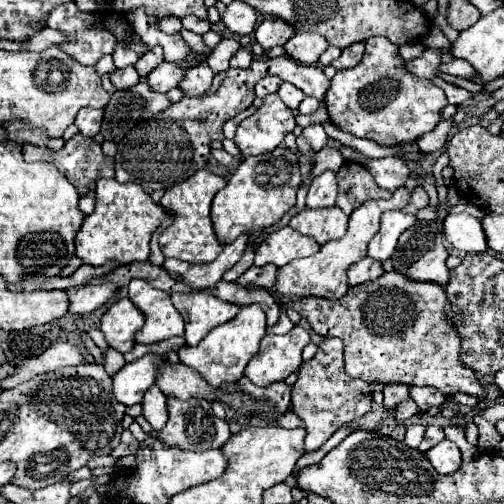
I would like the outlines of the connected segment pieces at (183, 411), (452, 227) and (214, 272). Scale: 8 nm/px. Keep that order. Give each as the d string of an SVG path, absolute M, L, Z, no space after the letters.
M168 399L168 423L160 433L152 433L154 437L162 439L164 445L170 447L180 447L180 449L192 449L192 451L202 451L202 449L212 449L212 447L222 447L230 439L230 427L224 419L216 419L212 413L212 403L206 399Z
M468 213L448 215L444 219L444 235L454 249L460 249L466 253L488 251L488 239L486 239L482 221Z
M242 233L236 241L228 243L224 251L210 263L188 263L180 259L166 259L164 267L168 267L168 271L172 271L176 279L184 279L188 285L196 289L210 289L222 279L222 275L232 265L238 263L240 255L244 253L244 245L248 243L248 237L250 233Z

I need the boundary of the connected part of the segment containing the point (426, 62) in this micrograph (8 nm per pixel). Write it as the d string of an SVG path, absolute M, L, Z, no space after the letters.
M426 49L420 57L414 61L406 61L406 67L412 75L422 79L434 79L438 77L438 69L442 65L442 51L440 49Z

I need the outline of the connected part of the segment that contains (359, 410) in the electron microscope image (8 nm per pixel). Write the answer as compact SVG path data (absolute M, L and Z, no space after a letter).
M326 337L320 343L318 353L310 361L304 361L300 365L298 379L296 379L294 387L292 387L292 411L304 421L304 427L306 427L304 451L306 453L318 451L332 437L332 433L336 429L340 429L342 425L346 425L346 423L350 423L350 421L354 421L358 417L364 417L370 409L372 409L372 389L370 389L370 383L346 375L346 371L344 371L344 343L338 337Z

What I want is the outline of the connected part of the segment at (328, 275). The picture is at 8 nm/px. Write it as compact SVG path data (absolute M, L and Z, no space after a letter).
M398 187L390 199L368 199L364 201L358 209L352 211L348 231L342 239L332 239L326 241L318 253L302 259L294 259L292 263L284 265L278 269L278 281L274 289L282 297L306 297L306 295L316 295L316 297L326 297L326 299L338 299L348 291L348 269L352 263L360 261L366 257L366 247L372 241L372 237L378 233L380 227L380 215L390 209L404 209L410 203L412 193L406 187Z

